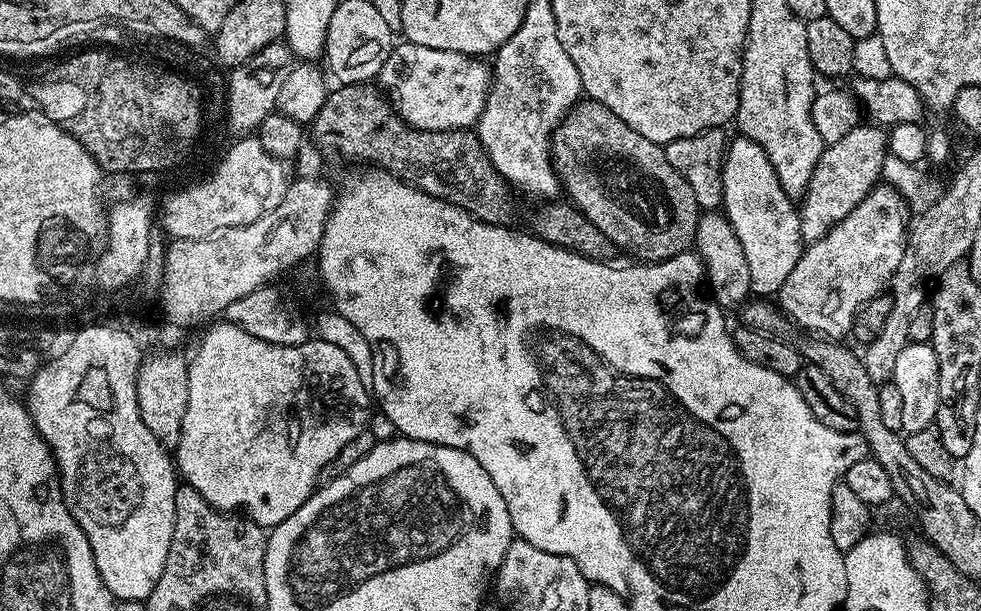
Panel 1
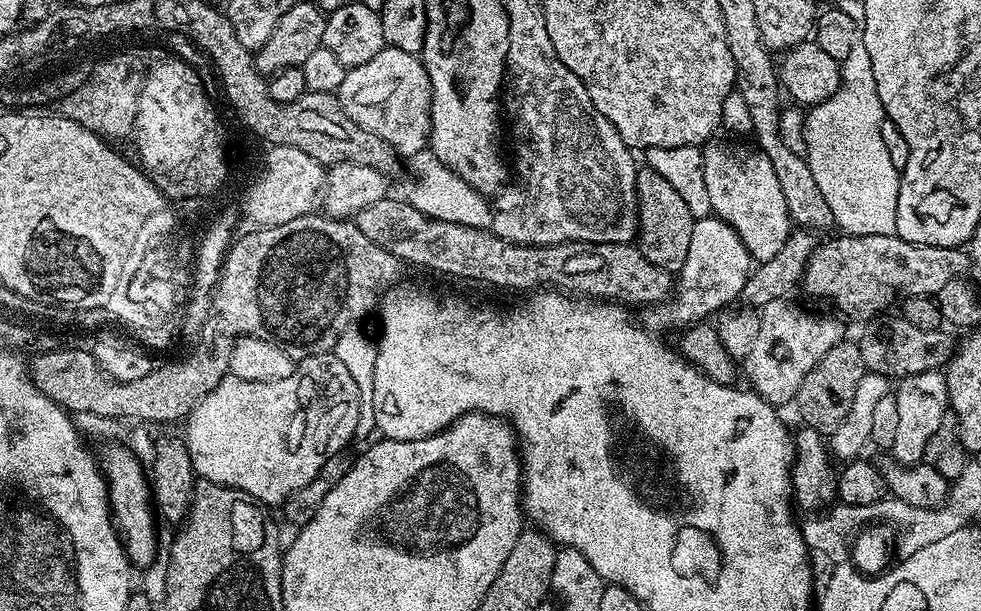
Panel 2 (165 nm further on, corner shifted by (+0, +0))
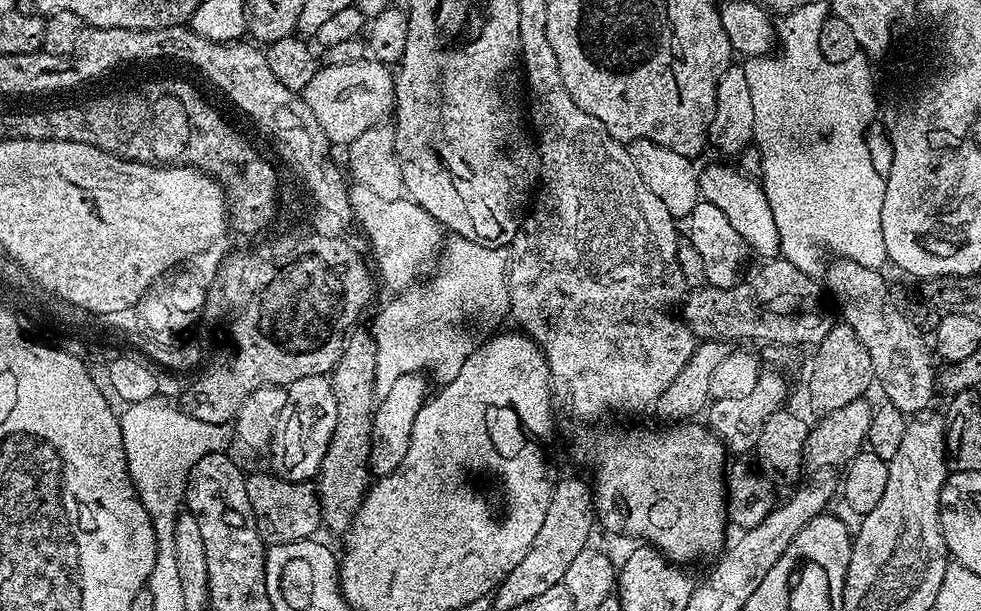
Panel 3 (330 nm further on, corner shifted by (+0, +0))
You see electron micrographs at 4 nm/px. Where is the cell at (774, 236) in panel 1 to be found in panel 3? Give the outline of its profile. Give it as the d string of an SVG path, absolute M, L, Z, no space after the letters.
M712 164L702 168L698 178L701 199L710 202L726 214L730 226L738 232L751 251L753 249L764 260L779 255L781 236L778 234L773 208L766 198L763 185L755 177L747 176L734 166L732 168L724 164Z

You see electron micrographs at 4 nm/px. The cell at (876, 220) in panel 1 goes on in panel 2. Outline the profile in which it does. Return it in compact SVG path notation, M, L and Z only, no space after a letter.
M788 298L779 299L768 302L764 308L759 309L760 321L758 322L758 335L754 341L754 350L750 350L750 354L745 356L742 361L742 372L748 375L749 382L747 381L747 383L750 385L751 391L757 392L767 404L773 406L791 405L802 386L802 378L806 378L806 374L810 374L810 370L814 370L814 366L822 358L822 354L826 354L826 350L838 346L838 342L845 339L846 336L843 326L839 324L841 321L835 315L832 315L833 317L811 316L806 309L799 308L790 301L791 299Z

